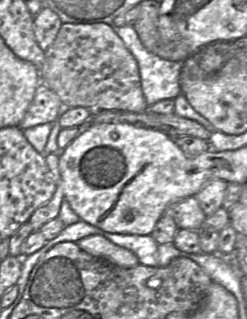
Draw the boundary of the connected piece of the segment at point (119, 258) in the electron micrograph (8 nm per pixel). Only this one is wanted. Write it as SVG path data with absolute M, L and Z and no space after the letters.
M90 235L78 240L76 244L93 257L118 267L131 268L139 264L133 252L115 245L102 235Z

